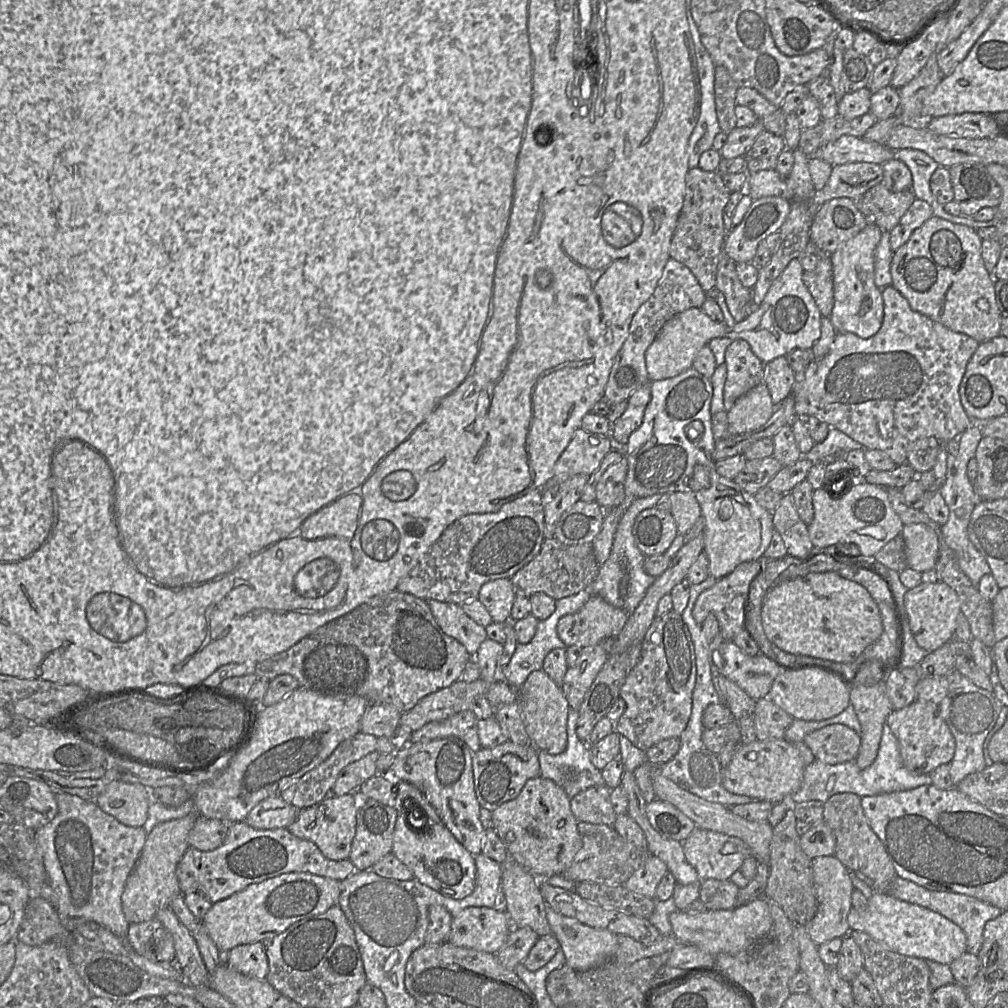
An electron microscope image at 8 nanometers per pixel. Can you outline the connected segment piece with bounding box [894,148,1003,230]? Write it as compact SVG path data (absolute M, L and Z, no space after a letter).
M906 148L894 152L895 158L904 162L911 171L912 191L915 197L930 204L935 216L952 223L966 225L974 230L996 226L1003 221L998 218L997 210L995 217L990 221L976 221L972 216L967 216L964 213L961 216L954 216L947 213L943 205L937 201L930 188L930 178L940 165L932 157L921 150Z

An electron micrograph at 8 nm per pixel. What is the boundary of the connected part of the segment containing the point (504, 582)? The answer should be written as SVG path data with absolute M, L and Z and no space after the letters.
M501 578L482 585L477 599L485 606L493 622L512 621L510 613L516 593L510 579Z

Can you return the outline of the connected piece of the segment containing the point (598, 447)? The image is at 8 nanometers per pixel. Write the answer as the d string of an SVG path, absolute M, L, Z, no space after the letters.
M583 428L577 429L556 462L552 477L544 487L557 486L578 474L590 476L611 449L610 435L587 432Z

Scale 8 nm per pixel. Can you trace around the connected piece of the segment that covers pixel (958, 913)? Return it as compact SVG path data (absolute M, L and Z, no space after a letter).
M896 876L890 883L889 891L881 893L889 893L897 899L919 905L943 915L962 929L966 936L967 952L976 956L982 947L985 924L989 920L997 918L1002 913L1001 909L984 903L974 897L953 892L932 891L898 876Z

